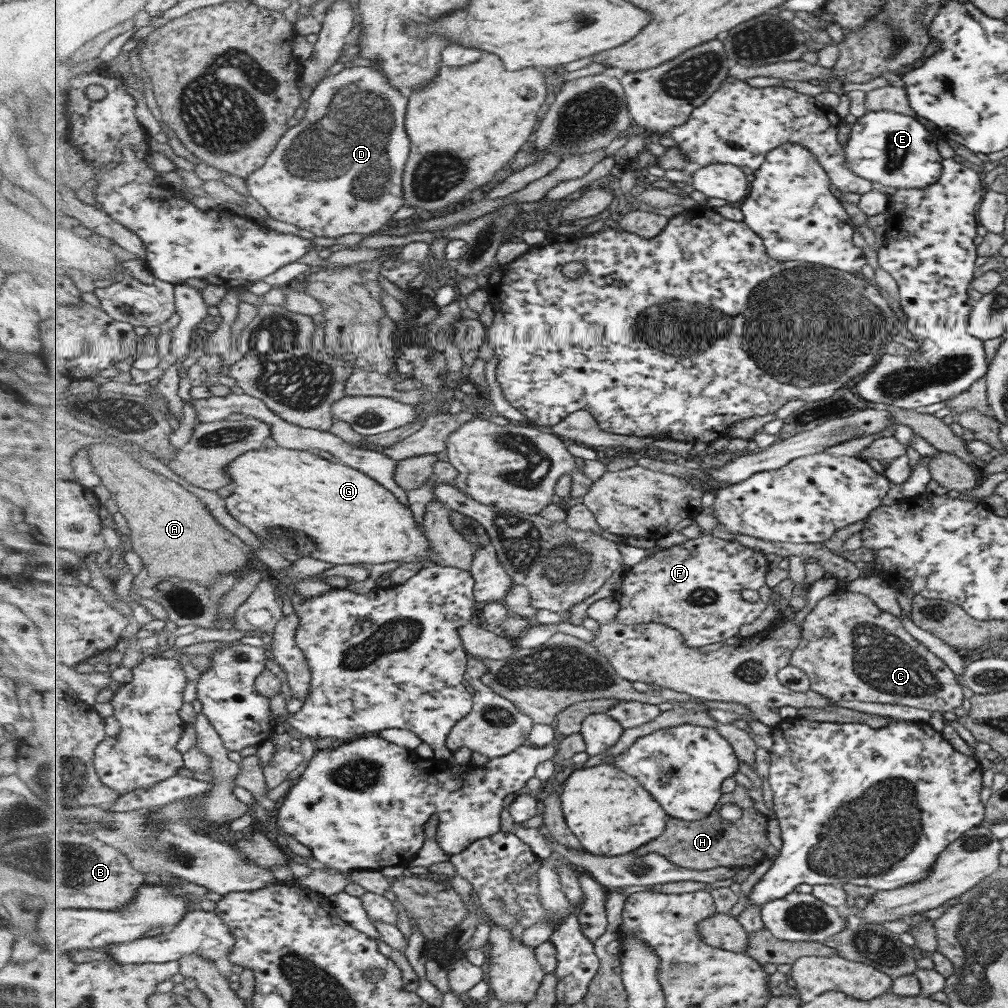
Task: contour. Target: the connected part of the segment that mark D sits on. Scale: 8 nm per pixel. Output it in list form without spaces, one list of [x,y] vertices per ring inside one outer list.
[[[347,64],[344,69],[335,75],[325,77],[314,88],[309,100],[307,111],[299,124],[291,127],[281,138],[277,148],[269,155],[268,161],[245,179],[246,188],[250,195],[260,203],[275,220],[294,224],[312,232],[316,236],[335,238],[345,234],[359,234],[361,236],[371,232],[382,232],[391,226],[391,218],[395,212],[401,210],[406,204],[404,199],[404,172],[411,156],[412,139],[406,128],[408,102],[410,101],[396,86],[391,86],[388,78],[382,73],[380,66],[351,66]]]

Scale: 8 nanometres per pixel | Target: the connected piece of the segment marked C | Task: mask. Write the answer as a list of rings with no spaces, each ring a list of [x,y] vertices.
[[[840,589],[831,594],[822,597],[816,602],[813,610],[806,615],[803,623],[802,641],[796,648],[790,662],[793,666],[798,666],[804,670],[811,679],[811,688],[813,692],[820,694],[828,700],[859,700],[859,702],[877,702],[877,704],[901,704],[901,706],[911,706],[911,708],[921,708],[921,710],[929,710],[929,712],[952,712],[958,706],[961,706],[961,686],[957,684],[953,671],[951,671],[941,659],[935,654],[927,650],[923,644],[919,643],[915,638],[911,637],[903,627],[901,627],[900,617],[882,612],[869,600],[865,595],[849,592]]]

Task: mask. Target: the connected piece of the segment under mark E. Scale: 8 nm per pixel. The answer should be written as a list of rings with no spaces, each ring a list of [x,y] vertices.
[[[890,110],[867,111],[850,126],[844,158],[853,174],[874,182],[877,189],[925,188],[940,177],[942,158],[935,145],[936,139],[915,118]]]

